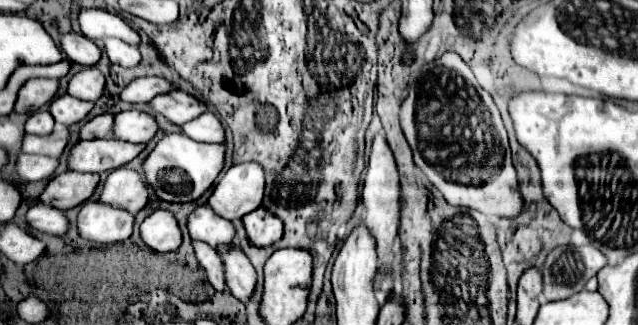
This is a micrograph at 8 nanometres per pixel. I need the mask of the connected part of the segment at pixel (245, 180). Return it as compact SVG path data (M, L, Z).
M239 163L227 169L227 175L213 187L207 205L223 219L235 221L261 205L265 173L257 163Z

